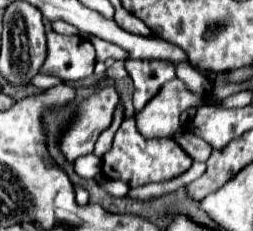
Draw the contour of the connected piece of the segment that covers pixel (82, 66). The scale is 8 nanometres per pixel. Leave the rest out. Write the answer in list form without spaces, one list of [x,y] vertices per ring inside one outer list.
[[[47,32],[47,58],[41,74],[53,74],[63,82],[77,82],[93,74],[95,48],[79,36],[63,36]]]

